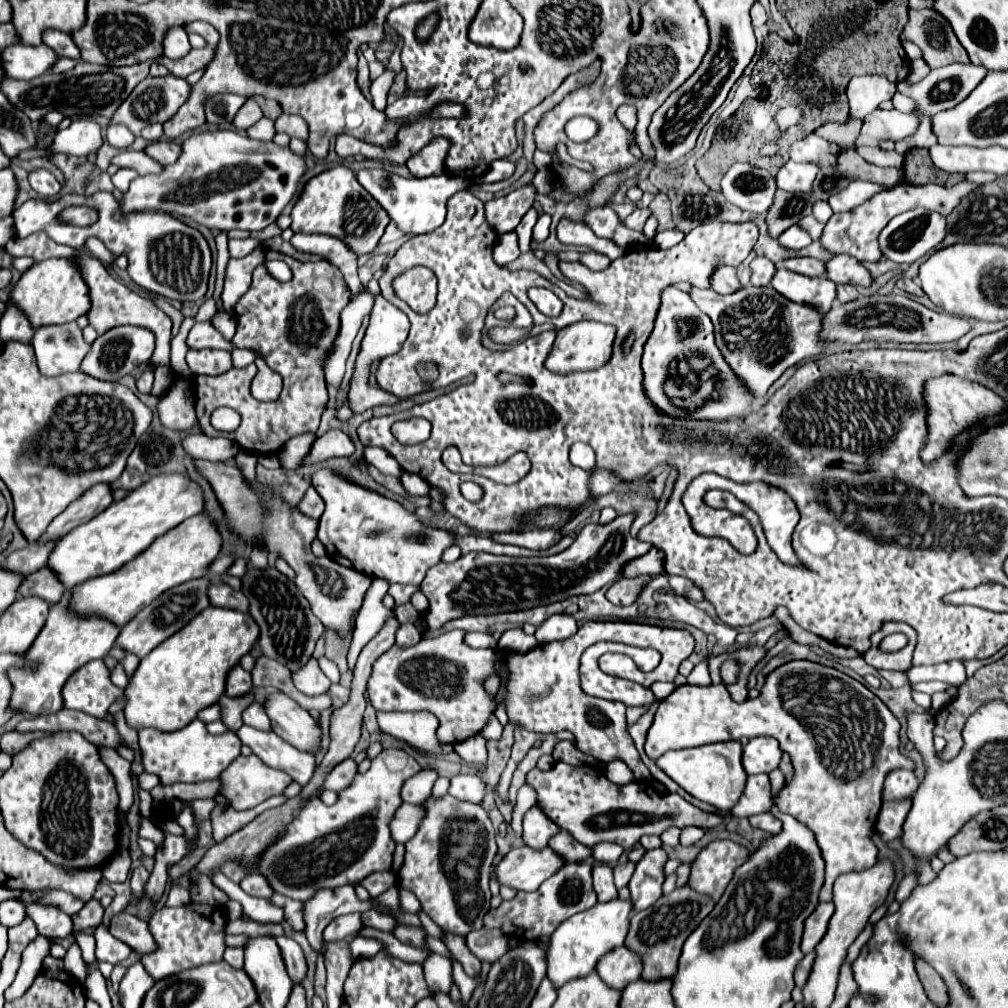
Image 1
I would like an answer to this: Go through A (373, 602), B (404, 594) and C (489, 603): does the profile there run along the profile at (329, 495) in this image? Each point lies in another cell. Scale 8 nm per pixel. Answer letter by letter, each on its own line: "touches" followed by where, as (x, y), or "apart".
A: touches (382, 579)
B: touches (404, 584)
C: touches (427, 571)

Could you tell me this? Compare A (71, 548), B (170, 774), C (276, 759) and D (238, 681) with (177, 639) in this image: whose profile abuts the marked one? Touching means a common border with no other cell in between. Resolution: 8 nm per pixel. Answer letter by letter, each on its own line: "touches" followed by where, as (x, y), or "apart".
A: apart
B: touches (167, 731)
C: apart
D: touches (227, 675)

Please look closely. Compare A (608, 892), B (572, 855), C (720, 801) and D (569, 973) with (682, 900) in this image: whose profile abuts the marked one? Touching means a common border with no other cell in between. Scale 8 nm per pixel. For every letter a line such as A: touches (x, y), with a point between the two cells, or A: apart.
A: apart
B: apart
C: apart
D: touches (627, 929)

